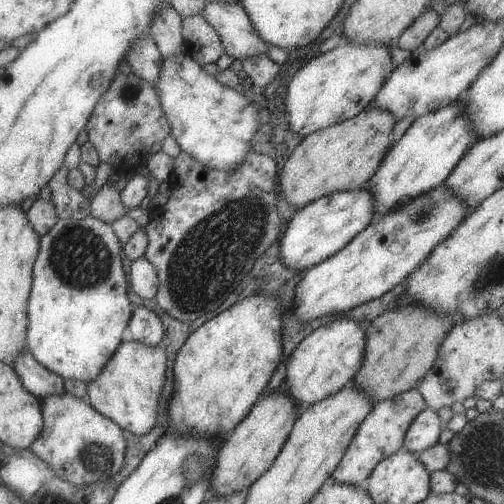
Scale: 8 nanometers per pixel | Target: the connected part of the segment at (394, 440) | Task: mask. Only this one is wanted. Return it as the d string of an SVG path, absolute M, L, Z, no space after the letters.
M416 389L395 394L393 398L381 400L371 408L371 412L359 424L355 436L344 451L343 457L335 470L331 472L330 480L337 484L362 486L371 474L371 470L383 458L398 452L404 447L403 440L407 428L415 419L415 416L426 409L421 394Z

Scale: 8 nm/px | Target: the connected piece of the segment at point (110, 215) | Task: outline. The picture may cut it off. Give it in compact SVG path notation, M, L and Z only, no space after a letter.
M113 181L103 184L101 190L89 202L89 215L95 220L101 220L105 224L111 224L127 212L120 200L120 192L117 191Z

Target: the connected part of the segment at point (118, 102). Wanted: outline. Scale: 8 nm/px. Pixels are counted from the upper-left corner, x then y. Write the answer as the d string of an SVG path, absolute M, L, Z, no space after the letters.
M118 71L109 88L97 100L84 130L88 142L97 151L99 162L109 165L114 176L137 172L151 156L151 146L171 134L171 126L163 114L154 86L133 73L120 74Z

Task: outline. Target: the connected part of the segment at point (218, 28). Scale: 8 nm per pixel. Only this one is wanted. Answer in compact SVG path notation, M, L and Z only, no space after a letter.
M207 2L200 16L216 31L224 53L233 60L257 54L265 56L271 47L259 38L244 9L236 2Z

